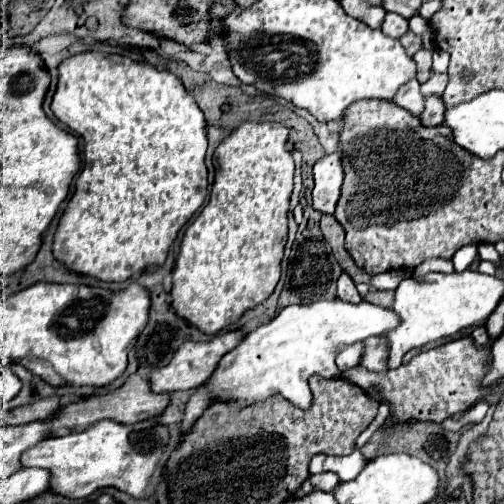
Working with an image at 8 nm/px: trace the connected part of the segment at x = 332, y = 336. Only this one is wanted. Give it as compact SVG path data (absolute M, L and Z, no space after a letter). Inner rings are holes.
M320 299L310 305L288 305L270 323L248 333L244 341L218 363L208 381L216 399L236 399L248 405L266 399L274 393L284 395L294 407L308 411L312 393L308 387L310 375L340 375L334 371L334 359L342 347L350 347L374 335L384 335L402 323L394 309L362 301L358 305L340 299Z

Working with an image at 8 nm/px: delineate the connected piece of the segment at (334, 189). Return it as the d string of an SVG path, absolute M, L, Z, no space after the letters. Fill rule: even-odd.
M342 151L324 155L320 161L316 161L314 163L314 191L312 191L314 209L332 215L340 199L342 181L344 181Z

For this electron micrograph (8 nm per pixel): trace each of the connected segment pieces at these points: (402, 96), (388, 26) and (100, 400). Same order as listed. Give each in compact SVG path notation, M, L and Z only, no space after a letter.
M412 79L410 83L406 83L406 87L400 87L398 95L394 97L394 103L402 109L412 111L412 115L420 115L424 109L424 95L420 93L420 83L418 79Z
M386 13L386 19L382 23L382 31L388 37L402 37L408 31L408 21L398 13Z
M130 375L126 379L126 383L116 391L110 391L106 395L86 397L86 399L80 399L78 403L66 405L62 409L62 415L54 415L54 437L74 433L74 431L84 431L84 429L88 429L90 425L94 425L94 423L98 423L102 419L132 425L132 423L138 423L138 421L144 421L144 419L158 417L168 407L168 403L170 403L168 393L154 393L150 389L148 379L144 379L140 375Z

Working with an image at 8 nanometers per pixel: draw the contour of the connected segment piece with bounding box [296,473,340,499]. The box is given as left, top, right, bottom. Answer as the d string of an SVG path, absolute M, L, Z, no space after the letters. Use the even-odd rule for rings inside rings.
M334 473L310 475L310 477L306 479L306 483L298 489L296 499L302 499L302 497L310 495L310 493L312 493L312 491L316 491L316 489L322 489L322 491L334 491L338 485L340 485L340 479L338 479Z

